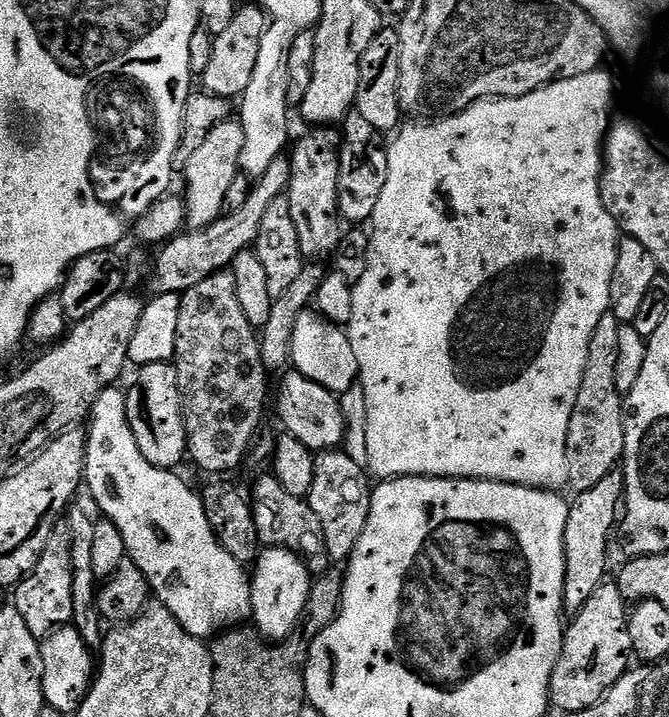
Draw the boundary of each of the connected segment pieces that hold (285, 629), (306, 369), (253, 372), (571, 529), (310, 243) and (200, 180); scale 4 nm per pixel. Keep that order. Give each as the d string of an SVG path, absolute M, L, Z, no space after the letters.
M265 547L254 561L254 567L250 572L251 619L254 621L256 631L269 642L285 640L295 630L300 620L313 582L313 577L308 576L308 568L304 564L307 563L288 548Z
M315 310L298 314L298 322L294 322L290 364L295 371L310 378L310 382L318 382L318 386L334 394L344 393L358 380L358 362L354 358L354 346L350 346L347 331L341 325L331 324Z
M231 271L216 272L181 295L174 367L190 460L204 472L234 471L243 462L244 455L247 452L249 455L257 439L256 431L260 428L260 418L264 414L264 398L270 392L270 376L262 362L257 329L246 322L246 314L242 314L242 306L238 306L238 294L234 290Z
M623 471L606 474L598 486L590 486L590 490L579 493L575 499L568 509L564 531L564 610L568 614L582 610L590 594L606 579L608 539L613 539L624 499Z
M316 126L290 148L290 159L292 169L290 170L290 182L286 189L288 205L290 206L290 218L294 218L294 230L298 230L298 246L300 253L309 261L316 262L319 256L331 257L335 253L338 242L342 235L342 221L338 210L338 166L340 165L340 141L341 137L336 136L331 127Z
M229 118L214 126L198 150L190 154L188 164L184 167L184 192L182 199L186 213L186 224L189 229L202 230L207 224L219 220L224 208L224 195L232 188L232 183L238 177L242 142L244 141L244 126L239 119Z

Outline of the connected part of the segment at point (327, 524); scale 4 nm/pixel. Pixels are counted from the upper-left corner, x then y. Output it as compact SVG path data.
M328 449L324 452L317 453L315 455L316 461L314 462L314 486L310 486L310 494L306 497L310 510L314 510L314 514L318 514L318 522L322 522L322 538L324 539L324 552L326 556L332 559L332 562L340 562L336 560L341 560L341 562L347 561L352 555L352 551L358 546L358 538L362 538L362 530L366 526L368 521L368 515L370 514L370 502L372 501L372 490L373 485L368 484L370 481L369 473L362 466L358 466L357 463L353 463L351 459L343 449Z

